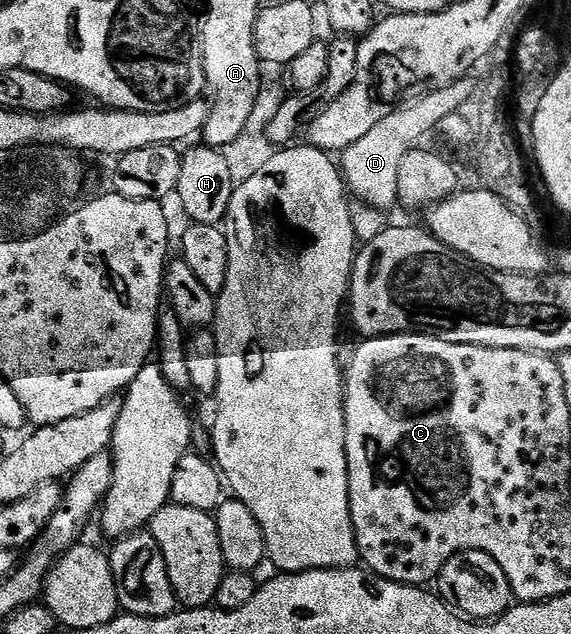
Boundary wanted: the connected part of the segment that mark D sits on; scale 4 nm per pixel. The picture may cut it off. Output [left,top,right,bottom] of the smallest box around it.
[338,78,472,210]

